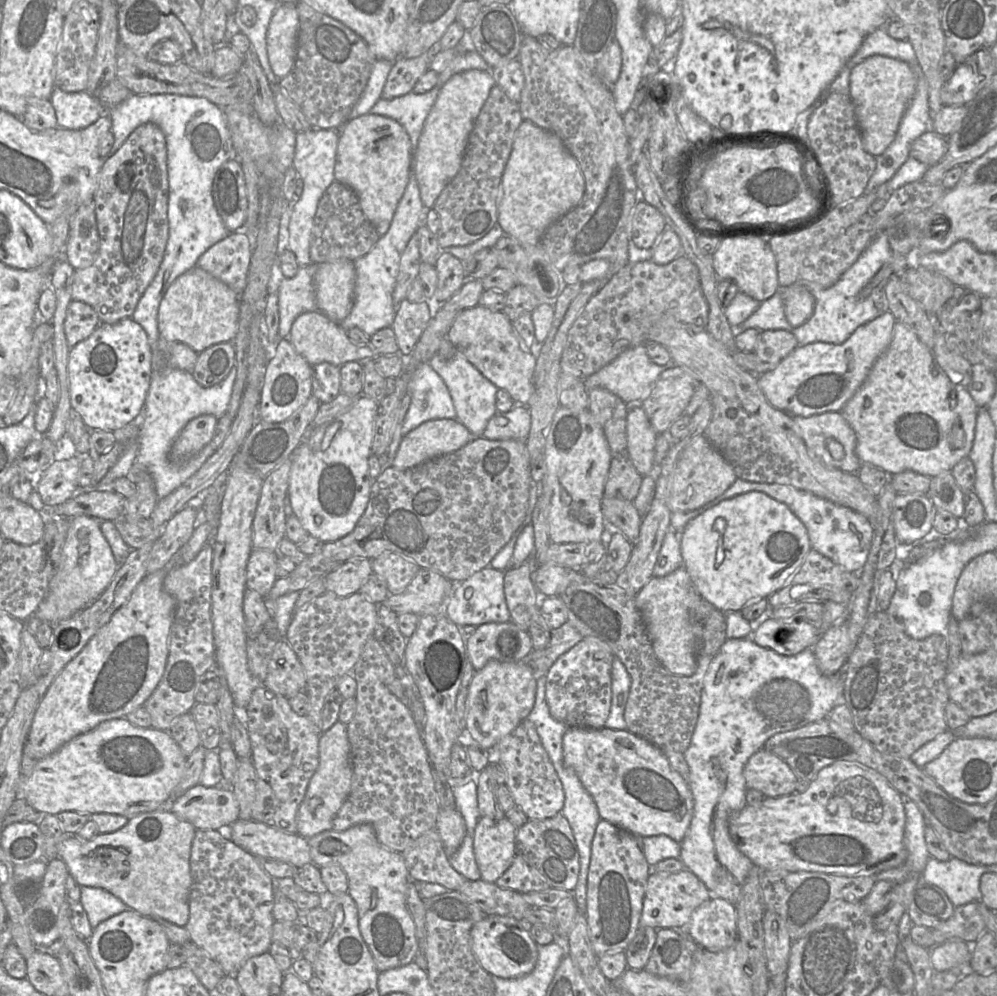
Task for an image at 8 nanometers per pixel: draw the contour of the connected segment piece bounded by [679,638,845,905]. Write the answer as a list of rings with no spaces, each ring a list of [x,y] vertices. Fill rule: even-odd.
[[[751,638],[726,639],[710,662],[703,681],[698,720],[690,744],[683,753],[689,766],[686,781],[693,796],[694,808],[689,828],[680,842],[679,859],[685,869],[702,881],[712,895],[735,905],[754,866],[737,849],[729,833],[730,819],[747,805],[747,787],[743,774],[746,762],[764,747],[771,736],[825,719],[835,706],[845,704],[844,682],[845,668],[833,675],[822,674],[812,649],[783,656],[757,645]]]

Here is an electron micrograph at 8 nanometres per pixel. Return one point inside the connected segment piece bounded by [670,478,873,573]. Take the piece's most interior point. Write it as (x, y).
(839, 533)

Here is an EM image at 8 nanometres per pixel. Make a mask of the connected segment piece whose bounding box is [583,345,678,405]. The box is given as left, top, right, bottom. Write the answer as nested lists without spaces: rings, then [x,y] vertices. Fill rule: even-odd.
[[[646,345],[631,347],[623,351],[615,360],[600,369],[598,372],[585,378],[587,390],[603,388],[618,396],[627,405],[640,404],[651,394],[659,376],[668,368],[676,365],[673,361],[659,366],[652,362],[647,355]]]

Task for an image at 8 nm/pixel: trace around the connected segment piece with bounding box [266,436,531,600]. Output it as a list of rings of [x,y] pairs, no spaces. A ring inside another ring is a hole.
[[[481,437],[474,439],[459,450],[428,460],[418,466],[407,469],[396,469],[392,465],[387,466],[380,475],[372,481],[370,489],[370,498],[365,512],[358,520],[352,532],[346,536],[333,541],[324,543],[321,550],[312,555],[307,555],[296,568],[285,577],[276,579],[273,587],[269,591],[266,599],[274,600],[279,596],[293,591],[301,591],[309,582],[318,577],[324,577],[327,573],[335,570],[346,561],[367,558],[375,559],[382,554],[397,553],[401,556],[414,561],[420,568],[434,570],[447,578],[452,583],[460,583],[469,578],[474,573],[490,565],[493,557],[509,542],[513,533],[523,522],[529,507],[529,496],[531,488],[531,465],[530,455],[526,447],[526,442],[520,440],[489,440]]]

